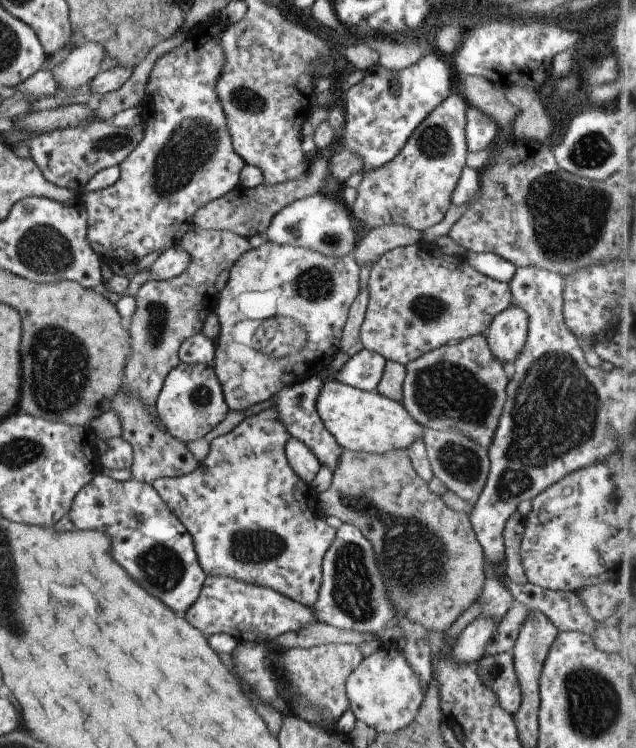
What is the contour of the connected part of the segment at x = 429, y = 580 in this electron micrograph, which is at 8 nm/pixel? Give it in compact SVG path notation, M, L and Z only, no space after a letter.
M343 450L330 487L317 497L317 506L325 517L336 516L343 523L357 526L373 546L375 563L391 599L395 621L402 612L428 631L446 631L479 598L486 580L485 558L469 516L446 506L441 496L428 490L428 483L416 472L408 450L389 450L382 454Z

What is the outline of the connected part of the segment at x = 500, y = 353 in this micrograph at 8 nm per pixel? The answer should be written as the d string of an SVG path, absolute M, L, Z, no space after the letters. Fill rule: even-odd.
M512 304L498 313L486 330L486 338L496 361L515 364L527 339L528 315Z

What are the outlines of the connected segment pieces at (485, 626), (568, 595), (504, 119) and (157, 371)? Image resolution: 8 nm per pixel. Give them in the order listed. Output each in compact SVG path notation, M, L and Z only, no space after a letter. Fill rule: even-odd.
M476 617L464 628L458 643L452 648L453 659L457 663L478 663L484 656L485 646L495 634L498 625L488 617Z
M507 574L501 576L501 582L515 602L529 609L540 609L554 623L558 632L580 631L590 634L598 626L576 593L544 590L528 582L518 584Z
M465 75L460 78L460 88L464 90L462 96L467 100L468 105L478 107L497 122L500 135L512 134L513 122L516 116L518 116L520 109L511 99L505 96L505 90L502 86L480 75Z
M195 227L187 232L178 244L192 257L191 265L178 276L164 279L161 281L146 281L135 296L137 309L132 315L131 328L129 329L129 338L131 353L128 355L127 363L124 368L124 383L122 391L130 391L130 395L136 395L148 408L155 414L155 421L159 427L165 430L165 427L157 416L155 410L155 400L160 392L166 375L180 363L179 348L184 339L200 331L207 316L215 312L215 306L218 302L219 291L214 290L215 280L218 274L223 270L230 270L231 266L252 247L246 237L230 232L229 230L214 231L202 227Z

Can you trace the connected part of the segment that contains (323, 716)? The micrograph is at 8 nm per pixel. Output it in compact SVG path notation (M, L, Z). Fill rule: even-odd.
M274 643L269 646L271 659L283 676L285 685L293 694L293 714L298 718L322 726L336 722L346 709L349 700L346 692L347 678L360 666L363 654L359 645L335 643L328 646L300 647L293 649L278 648Z

